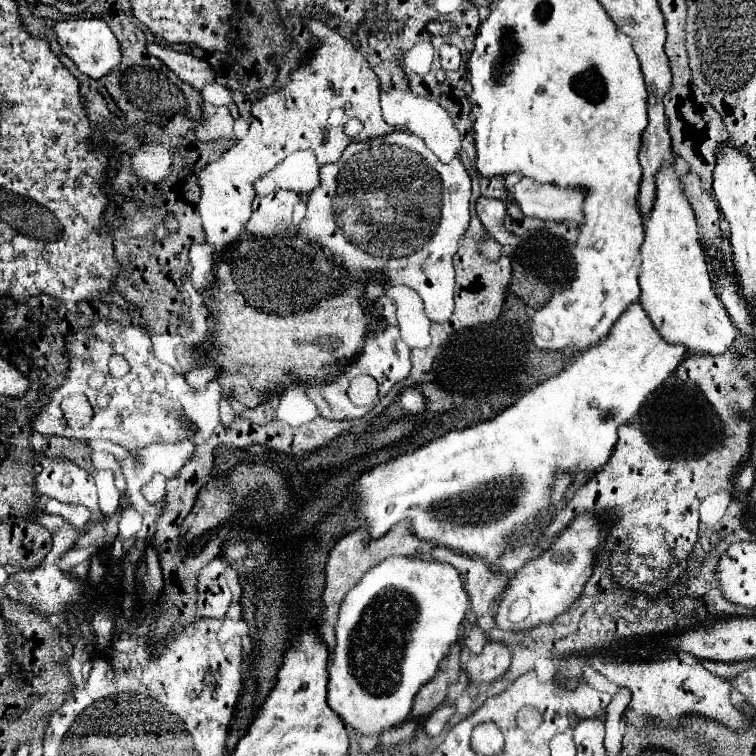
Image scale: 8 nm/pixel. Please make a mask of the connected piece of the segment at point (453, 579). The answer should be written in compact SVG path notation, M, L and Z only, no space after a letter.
M386 558L346 594L336 624L332 670L328 668L328 704L356 734L382 734L410 716L414 696L438 670L450 646L460 640L460 624L468 610L468 594L450 564L422 558Z

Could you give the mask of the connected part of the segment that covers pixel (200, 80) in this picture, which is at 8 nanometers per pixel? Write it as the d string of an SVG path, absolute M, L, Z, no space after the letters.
M148 44L148 52L160 58L182 82L190 84L196 90L202 90L206 84L214 82L214 70L208 66L206 60L194 58L192 54L176 52L170 46L160 44Z

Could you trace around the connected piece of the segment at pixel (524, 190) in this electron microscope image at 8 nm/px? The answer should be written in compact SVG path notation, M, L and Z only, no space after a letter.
M506 176L506 190L514 196L524 216L554 220L554 222L582 222L582 190L554 188L554 184L538 184L526 176Z

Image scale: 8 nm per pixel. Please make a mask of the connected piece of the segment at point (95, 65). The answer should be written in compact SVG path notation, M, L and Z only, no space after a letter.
M90 18L62 20L52 26L52 32L56 34L60 50L76 64L76 68L82 74L86 74L94 80L106 76L112 68L116 68L120 64L120 58L122 58L120 44L104 20L96 20L96 18L94 20L90 20Z

